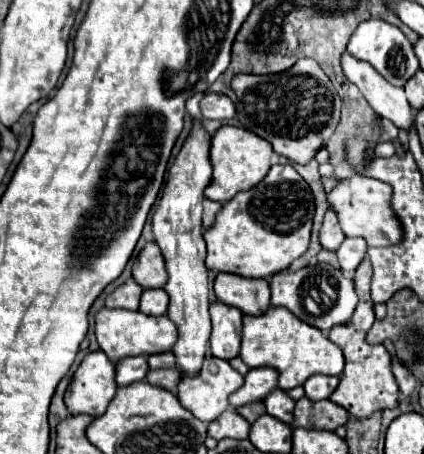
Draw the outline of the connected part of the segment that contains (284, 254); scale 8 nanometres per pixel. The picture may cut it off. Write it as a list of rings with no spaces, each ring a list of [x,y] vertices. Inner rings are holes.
[[[289,163],[273,165],[255,189],[237,193],[231,201],[227,201],[217,213],[213,225],[205,229],[207,267],[215,273],[223,271],[263,279],[289,269],[289,265],[309,247],[313,211],[313,193],[303,177]],[[269,205],[275,205],[275,209],[271,211]]]

